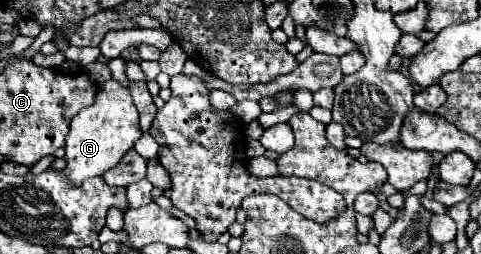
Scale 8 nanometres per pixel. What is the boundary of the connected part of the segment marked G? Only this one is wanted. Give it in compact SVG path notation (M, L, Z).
M114 78L104 82L98 88L96 100L92 106L80 110L70 120L70 134L66 138L66 174L72 184L82 184L82 180L92 176L102 176L106 170L114 168L120 158L136 144L142 136L138 124L138 110L130 96L130 90L124 88Z

